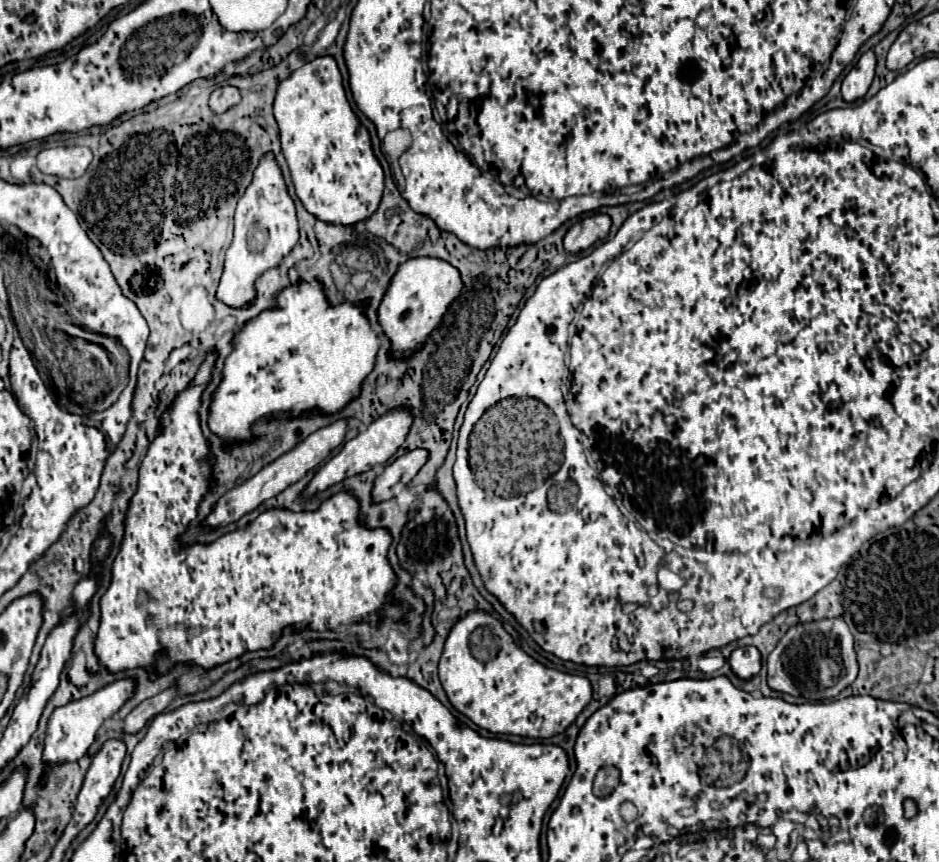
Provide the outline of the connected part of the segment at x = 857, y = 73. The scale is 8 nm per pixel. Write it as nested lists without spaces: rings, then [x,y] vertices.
[[[869,50],[859,58],[855,68],[843,78],[843,86],[841,86],[843,100],[855,102],[863,98],[873,82],[873,76],[875,76],[875,54],[873,50]]]

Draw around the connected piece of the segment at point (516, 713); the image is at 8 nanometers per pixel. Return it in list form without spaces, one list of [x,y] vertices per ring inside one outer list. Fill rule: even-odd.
[[[481,610],[469,612],[451,628],[443,656],[439,660],[439,680],[453,708],[465,714],[479,728],[491,734],[517,734],[533,740],[551,738],[565,732],[591,700],[591,684],[585,676],[565,674],[535,662],[513,642],[499,620]]]

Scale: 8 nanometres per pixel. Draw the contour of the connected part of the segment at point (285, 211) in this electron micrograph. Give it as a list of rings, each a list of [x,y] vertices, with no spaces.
[[[267,154],[261,164],[257,166],[253,174],[253,182],[241,196],[235,212],[235,238],[225,252],[225,264],[223,264],[223,276],[217,286],[217,300],[227,304],[229,308],[247,308],[253,304],[257,290],[255,280],[269,268],[275,268],[281,264],[287,252],[293,250],[293,246],[299,240],[297,230],[297,216],[295,216],[295,204],[287,194],[287,186],[283,182],[281,170],[273,158],[273,154]]]

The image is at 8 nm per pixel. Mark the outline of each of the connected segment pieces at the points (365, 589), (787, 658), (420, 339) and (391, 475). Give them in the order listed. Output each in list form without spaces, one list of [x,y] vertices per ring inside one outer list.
[[[207,352],[195,378],[173,398],[171,406],[161,416],[159,434],[149,444],[149,452],[141,462],[137,492],[131,498],[123,522],[123,542],[111,566],[111,582],[99,600],[101,622],[95,636],[95,656],[109,674],[143,668],[149,672],[149,680],[155,680],[159,676],[155,670],[161,656],[165,656],[171,666],[185,662],[211,670],[229,662],[233,656],[239,658],[245,652],[271,650],[285,628],[293,632],[321,632],[353,622],[369,622],[377,628],[381,620],[379,608],[387,602],[399,604],[391,596],[397,586],[397,576],[387,560],[393,538],[387,528],[369,528],[361,524],[359,500],[349,490],[323,500],[313,512],[269,508],[245,528],[223,534],[211,544],[179,544],[179,534],[197,518],[197,508],[211,490],[213,464],[209,444],[201,432],[199,408],[201,394],[211,382],[217,356],[217,352]]]
[[[819,620],[807,624],[795,624],[787,630],[787,634],[779,640],[775,650],[767,658],[767,684],[771,690],[791,694],[795,698],[805,698],[807,702],[823,702],[835,698],[841,690],[845,690],[857,678],[857,654],[853,650],[853,636],[843,620]]]
[[[409,258],[399,264],[389,288],[377,308],[377,322],[381,332],[389,338],[389,356],[411,356],[427,342],[427,336],[443,324],[443,316],[451,302],[463,290],[461,274],[455,266],[437,258]]]
[[[415,448],[411,452],[405,452],[391,464],[387,464],[383,474],[377,476],[377,480],[375,480],[373,500],[383,502],[383,500],[389,500],[389,498],[401,494],[425,462],[427,462],[427,450]]]

